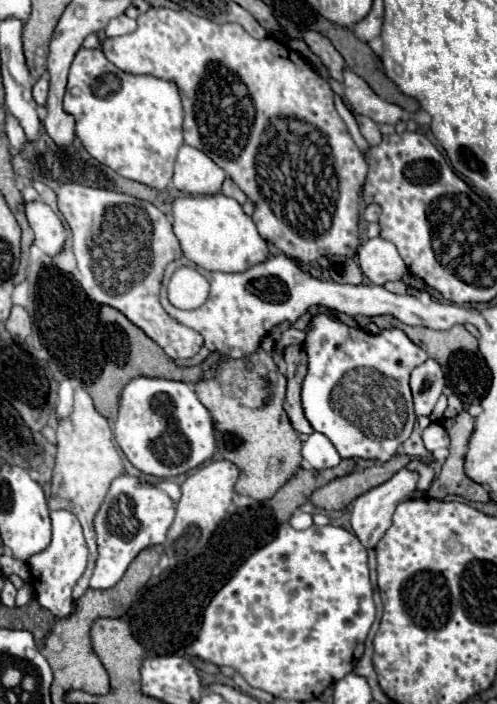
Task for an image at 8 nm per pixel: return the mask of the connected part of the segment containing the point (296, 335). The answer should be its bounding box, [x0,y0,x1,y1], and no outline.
[274,328,306,354]

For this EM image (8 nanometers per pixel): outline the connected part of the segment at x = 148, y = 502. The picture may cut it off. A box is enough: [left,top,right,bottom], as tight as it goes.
[90,476,180,588]

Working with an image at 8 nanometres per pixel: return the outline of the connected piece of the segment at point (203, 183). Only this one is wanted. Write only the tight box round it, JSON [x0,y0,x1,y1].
[174,134,226,194]

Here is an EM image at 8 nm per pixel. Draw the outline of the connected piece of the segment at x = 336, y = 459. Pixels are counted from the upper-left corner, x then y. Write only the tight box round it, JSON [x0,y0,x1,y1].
[302,432,340,470]

